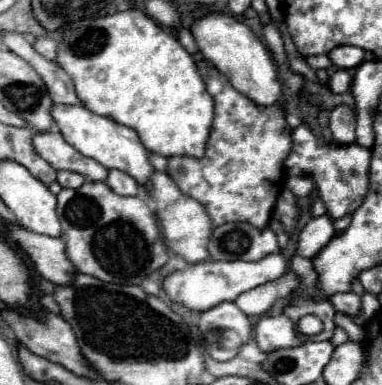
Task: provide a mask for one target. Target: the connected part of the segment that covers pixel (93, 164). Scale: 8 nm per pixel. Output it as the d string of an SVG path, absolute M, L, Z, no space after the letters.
M35 133L35 151L47 159L57 171L75 171L85 175L91 181L105 181L107 179L107 167L101 163L87 159L85 155L77 153L73 145L69 145L61 133Z

